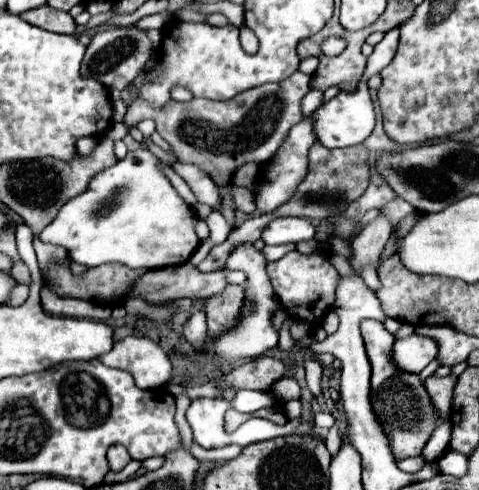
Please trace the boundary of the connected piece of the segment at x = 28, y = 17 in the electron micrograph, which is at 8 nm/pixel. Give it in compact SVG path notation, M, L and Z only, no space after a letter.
M48 4L32 8L32 10L26 10L24 14L20 14L20 18L30 22L32 26L48 30L48 32L74 34L74 30L76 30L74 18L68 12L60 12L60 10L56 10L56 8L48 6Z

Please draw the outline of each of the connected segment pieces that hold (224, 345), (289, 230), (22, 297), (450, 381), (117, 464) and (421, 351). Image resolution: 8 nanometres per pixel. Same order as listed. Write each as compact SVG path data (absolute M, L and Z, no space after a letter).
M240 244L240 246L236 246L236 250L232 250L232 256L228 256L226 268L242 270L248 276L244 308L242 308L242 316L240 316L240 322L236 324L236 328L232 328L228 334L222 334L220 338L216 338L216 342L208 340L206 350L214 356L218 354L220 360L228 360L228 362L240 362L240 358L242 360L258 358L278 344L278 332L272 326L272 314L278 308L278 298L276 298L270 278L266 274L266 260L254 248L254 244Z
M276 218L272 220L264 232L262 240L266 244L288 244L288 242L300 242L314 238L316 230L310 220L306 218Z
M20 284L20 286L16 286L16 288L12 290L12 296L10 296L8 304L12 304L12 306L20 306L20 304L26 302L26 298L28 298L28 286Z
M430 376L424 382L424 386L428 390L428 396L432 398L432 404L436 404L436 410L442 418L450 416L450 402L452 402L454 384L456 384L456 376L446 376L446 378Z
M120 444L110 446L110 450L108 450L108 462L110 462L110 470L112 470L112 472L124 470L124 466L126 466L130 460L132 460L132 458L130 458L130 454L128 454L128 450L126 450L124 446L120 446Z
M412 334L404 340L396 340L392 346L392 362L398 370L408 374L422 372L438 354L438 346L432 338Z

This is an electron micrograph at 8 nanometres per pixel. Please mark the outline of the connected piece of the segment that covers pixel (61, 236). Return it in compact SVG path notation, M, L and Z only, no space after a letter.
M140 148L96 174L82 194L60 208L40 238L64 246L74 262L88 268L120 262L128 268L150 270L188 262L200 244L194 222L192 208L172 188L160 170L160 160L148 148Z

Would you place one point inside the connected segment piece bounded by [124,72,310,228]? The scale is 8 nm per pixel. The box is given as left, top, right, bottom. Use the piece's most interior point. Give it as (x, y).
(218, 137)

